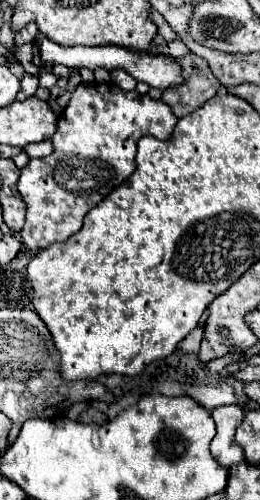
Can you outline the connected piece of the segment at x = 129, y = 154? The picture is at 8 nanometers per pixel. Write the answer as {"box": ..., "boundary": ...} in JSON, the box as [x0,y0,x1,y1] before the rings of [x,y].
{"box":[18,83,176,251],"boundary":[[[80,83],[66,109],[58,119],[58,131],[54,133],[54,153],[42,159],[30,159],[30,163],[22,169],[18,179],[18,191],[26,201],[26,223],[20,231],[22,243],[30,251],[46,249],[52,243],[66,241],[82,227],[84,215],[96,207],[108,193],[112,193],[118,185],[126,181],[136,169],[134,155],[136,143],[144,135],[154,135],[158,139],[168,139],[174,129],[176,117],[160,99],[154,101],[148,95],[140,95],[136,91],[122,91],[114,83]]]}

